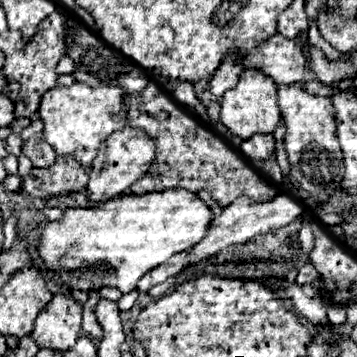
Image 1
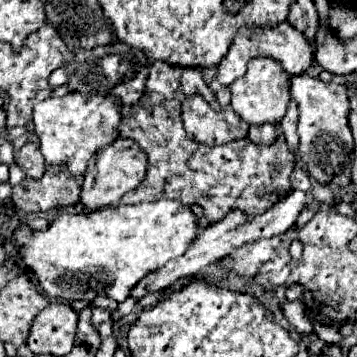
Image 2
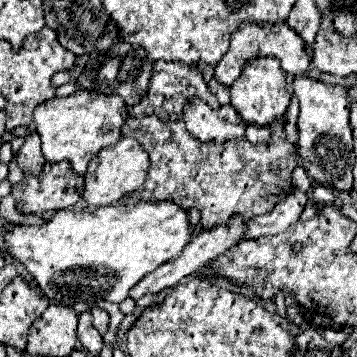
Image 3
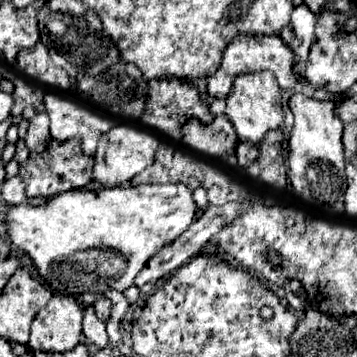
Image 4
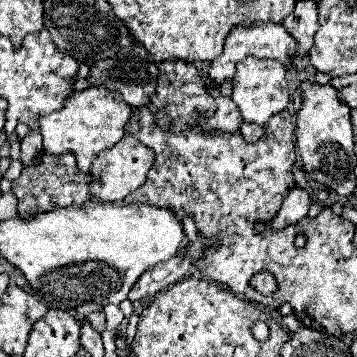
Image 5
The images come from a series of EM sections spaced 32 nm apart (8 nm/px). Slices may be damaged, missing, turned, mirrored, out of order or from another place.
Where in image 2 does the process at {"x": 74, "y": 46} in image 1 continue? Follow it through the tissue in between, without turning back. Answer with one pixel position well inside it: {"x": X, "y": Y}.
{"x": 119, "y": 70}

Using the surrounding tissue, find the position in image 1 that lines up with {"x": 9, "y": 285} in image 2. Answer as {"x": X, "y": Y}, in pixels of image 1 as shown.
{"x": 14, "y": 278}

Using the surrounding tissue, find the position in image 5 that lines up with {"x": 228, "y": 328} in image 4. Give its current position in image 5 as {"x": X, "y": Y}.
{"x": 222, "y": 344}

